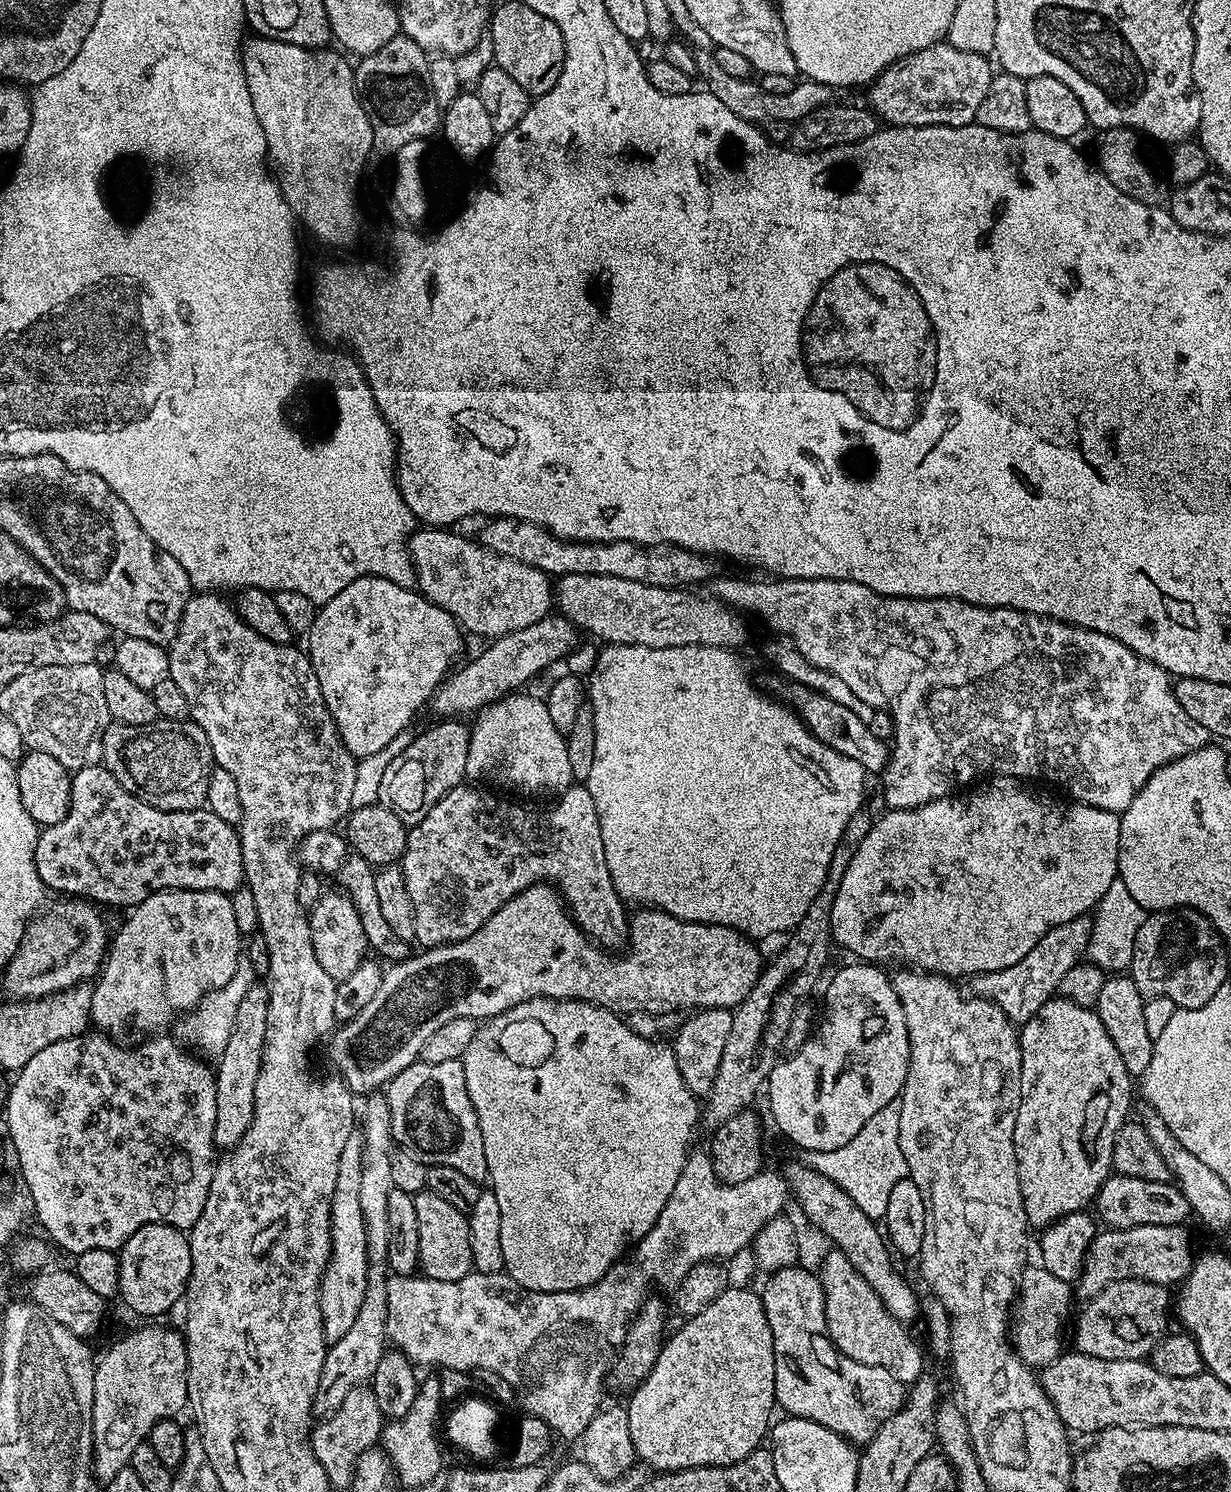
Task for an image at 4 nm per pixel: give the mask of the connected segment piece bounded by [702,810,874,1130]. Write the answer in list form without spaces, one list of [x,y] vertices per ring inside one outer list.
[[[861,810],[850,818],[846,830],[840,839],[840,845],[834,850],[834,858],[830,860],[830,870],[818,898],[810,902],[810,910],[806,910],[802,922],[792,929],[787,937],[788,945],[772,960],[772,965],[765,967],[760,973],[758,982],[750,990],[750,994],[732,1012],[730,1038],[726,1038],[726,1046],[722,1050],[722,1062],[718,1062],[718,1074],[714,1076],[714,1086],[702,1104],[702,1124],[708,1130],[715,1130],[726,1122],[726,1118],[734,1118],[734,1114],[745,1111],[756,1095],[761,1095],[767,1085],[768,1075],[774,1070],[780,1054],[780,1046],[789,1037],[789,1030],[795,1019],[794,1012],[800,998],[808,996],[816,984],[816,976],[824,972],[828,964],[828,944],[832,939],[832,907],[838,886],[842,882],[842,874],[846,874],[846,866],[850,866],[850,858],[854,858],[854,850],[862,846],[862,838],[871,830],[874,816],[867,810]]]

